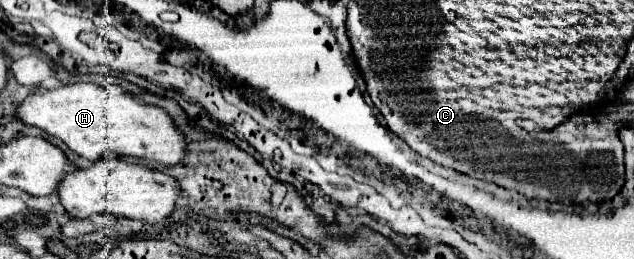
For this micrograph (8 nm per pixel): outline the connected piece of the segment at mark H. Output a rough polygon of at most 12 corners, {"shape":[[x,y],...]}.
{"shape":[[119,85],[39,89],[27,125],[87,161],[171,167],[187,139]]}

